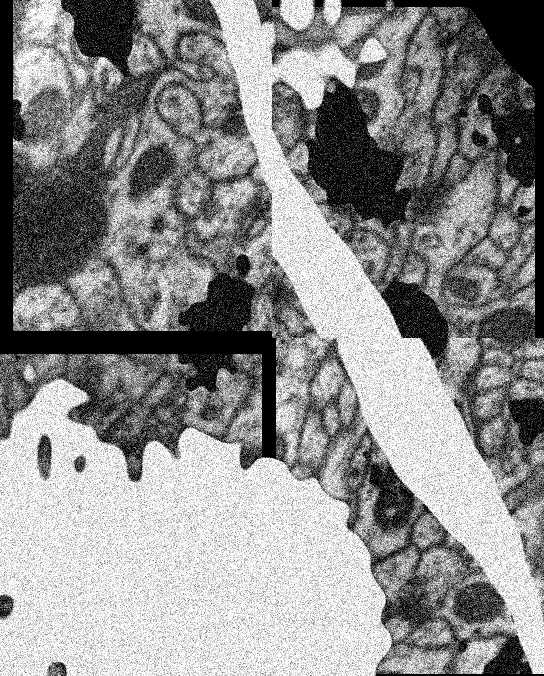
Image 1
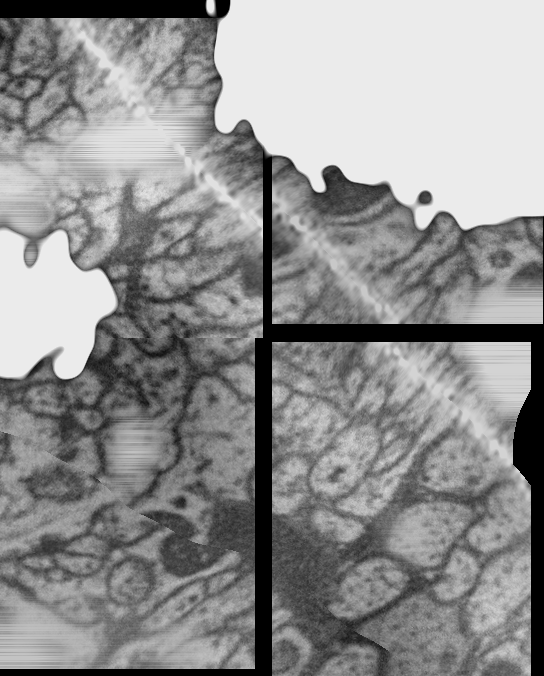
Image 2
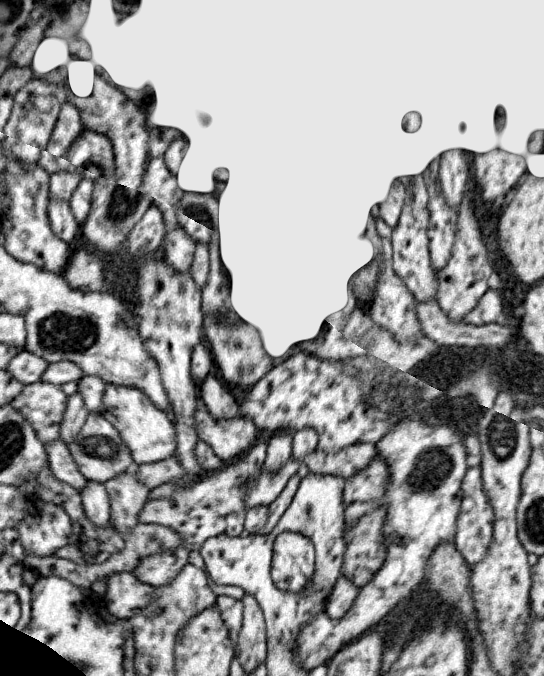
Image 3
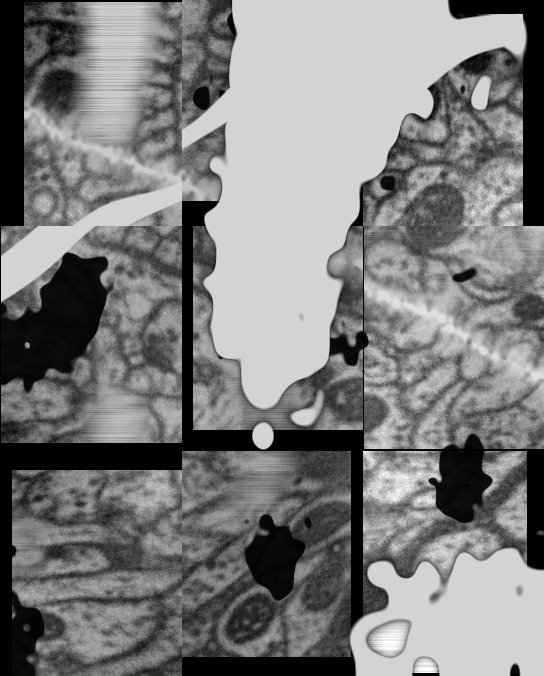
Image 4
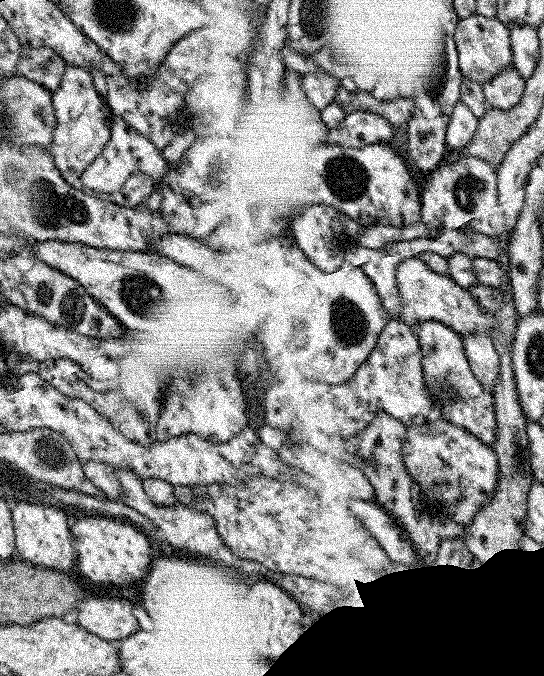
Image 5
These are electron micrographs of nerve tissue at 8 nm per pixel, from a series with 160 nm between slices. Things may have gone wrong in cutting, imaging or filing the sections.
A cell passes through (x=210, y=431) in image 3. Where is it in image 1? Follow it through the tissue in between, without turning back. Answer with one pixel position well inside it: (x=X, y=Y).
(x=362, y=255)

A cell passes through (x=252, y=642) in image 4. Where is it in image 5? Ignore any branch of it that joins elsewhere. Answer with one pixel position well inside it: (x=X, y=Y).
(x=23, y=400)

